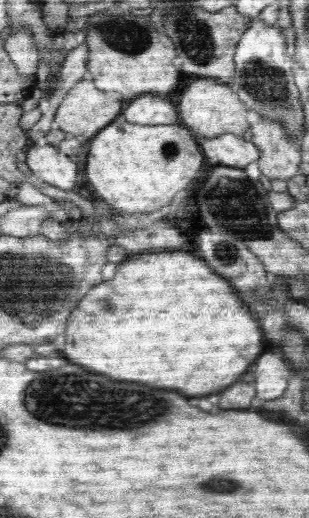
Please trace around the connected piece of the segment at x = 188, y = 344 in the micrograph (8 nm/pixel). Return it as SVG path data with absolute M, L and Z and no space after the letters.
M187 250L147 252L121 262L115 278L91 288L71 312L64 334L67 334L67 344L63 354L69 362L115 380L179 388L187 396L211 394L237 382L265 350L261 324L243 306L239 294L225 278L213 274L203 258Z

